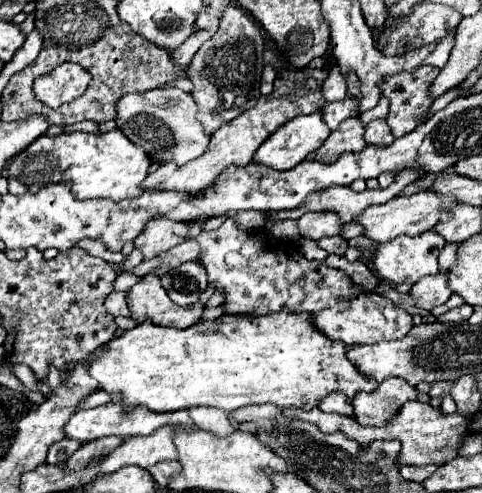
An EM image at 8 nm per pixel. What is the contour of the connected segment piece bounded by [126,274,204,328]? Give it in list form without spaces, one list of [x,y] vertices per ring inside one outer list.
[[[146,274],[134,284],[128,294],[128,308],[136,322],[152,320],[158,326],[172,326],[172,328],[188,328],[200,320],[204,306],[178,306],[174,304],[166,290],[160,286],[160,278],[156,274]]]

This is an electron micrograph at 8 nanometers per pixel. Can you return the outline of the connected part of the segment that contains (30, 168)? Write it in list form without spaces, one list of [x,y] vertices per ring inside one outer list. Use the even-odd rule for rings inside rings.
[[[120,130],[106,132],[102,136],[70,132],[60,136],[40,136],[24,152],[12,158],[8,178],[16,178],[26,188],[66,182],[78,198],[110,198],[118,202],[142,194],[138,184],[148,176],[150,164],[152,160],[148,154],[140,146],[134,146]]]

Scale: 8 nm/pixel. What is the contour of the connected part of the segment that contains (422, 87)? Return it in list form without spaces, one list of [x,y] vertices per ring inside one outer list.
[[[420,66],[414,72],[394,74],[384,80],[380,90],[382,96],[390,100],[390,112],[386,120],[396,138],[424,122],[422,116],[432,104],[432,98],[428,98],[428,88],[436,76],[438,68]]]

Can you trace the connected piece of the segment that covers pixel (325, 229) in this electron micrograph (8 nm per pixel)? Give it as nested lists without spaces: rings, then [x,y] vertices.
[[[324,210],[324,212],[306,212],[300,220],[298,220],[298,228],[300,234],[304,238],[324,238],[324,236],[336,236],[342,230],[342,220],[338,218],[338,214]]]

